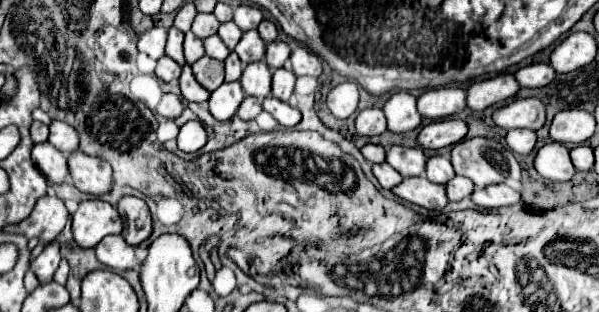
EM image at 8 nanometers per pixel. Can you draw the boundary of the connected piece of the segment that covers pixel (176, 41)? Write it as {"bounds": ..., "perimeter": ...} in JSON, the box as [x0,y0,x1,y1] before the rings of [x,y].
{"bounds":[165,27,185,67],"perimeter":[[[175,27],[169,29],[169,37],[167,37],[167,49],[165,49],[167,57],[171,57],[175,63],[179,63],[181,67],[185,65],[185,57],[183,57],[183,33]]]}

